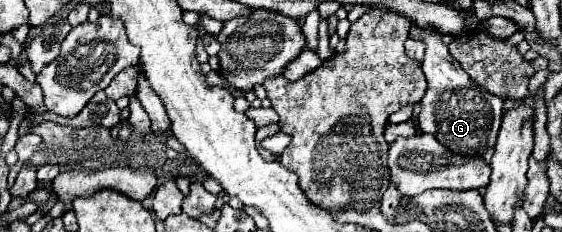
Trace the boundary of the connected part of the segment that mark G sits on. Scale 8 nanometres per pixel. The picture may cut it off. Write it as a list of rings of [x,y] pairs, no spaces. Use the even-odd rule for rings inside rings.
[[[411,25],[409,31],[411,37],[421,37],[427,47],[425,47],[425,57],[423,57],[423,73],[427,77],[427,91],[421,99],[421,113],[417,117],[417,125],[423,133],[431,133],[435,135],[435,139],[439,139],[439,143],[443,143],[443,147],[447,147],[449,151],[455,151],[457,155],[471,155],[471,157],[483,157],[485,151],[489,147],[495,145],[499,127],[501,127],[501,117],[503,117],[503,99],[491,95],[489,91],[485,91],[483,87],[479,87],[477,83],[473,83],[469,79],[469,75],[461,69],[461,65],[449,55],[449,47],[441,41],[441,35],[433,29],[419,29],[415,25]]]

